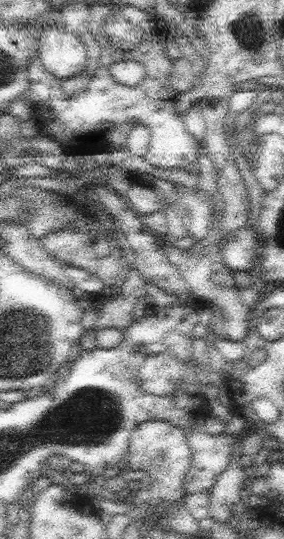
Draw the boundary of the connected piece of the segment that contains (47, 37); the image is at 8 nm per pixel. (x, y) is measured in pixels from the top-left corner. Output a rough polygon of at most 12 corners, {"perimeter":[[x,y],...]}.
{"perimeter":[[62,25],[44,31],[38,59],[58,81],[88,65],[82,39]]}

